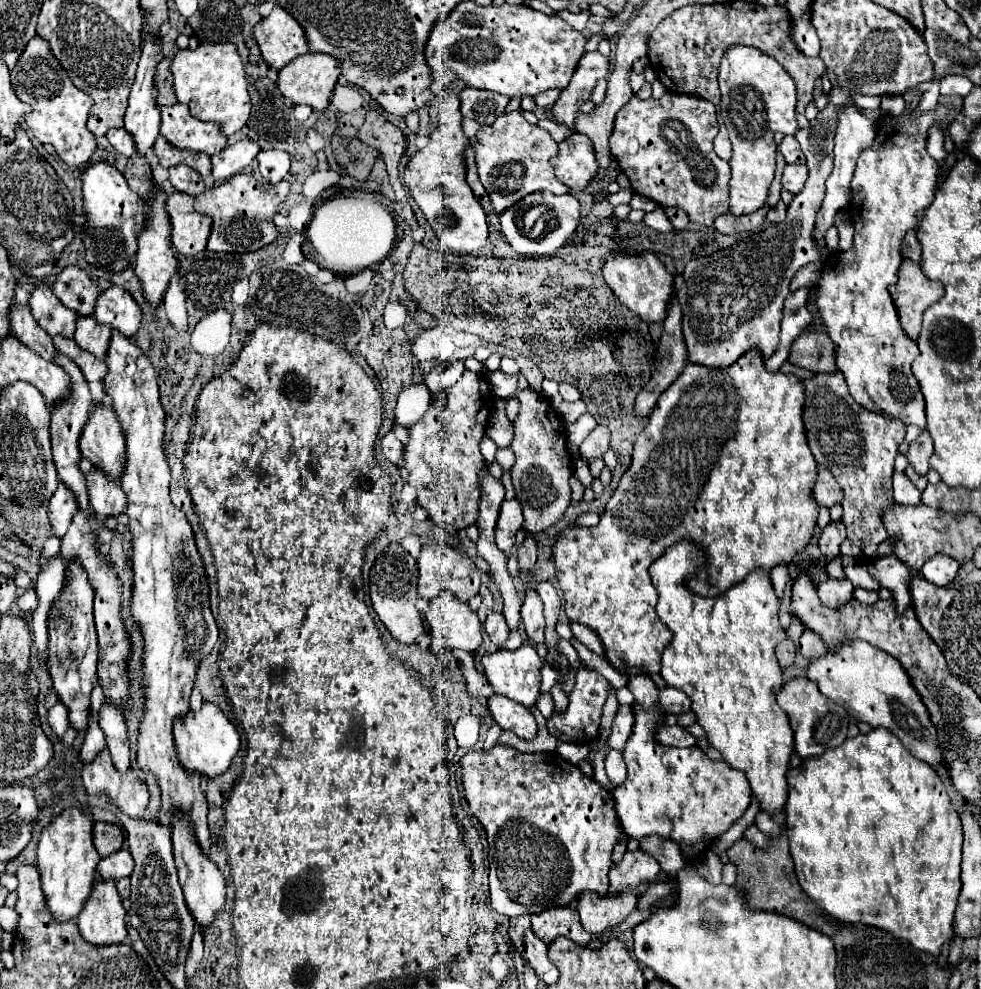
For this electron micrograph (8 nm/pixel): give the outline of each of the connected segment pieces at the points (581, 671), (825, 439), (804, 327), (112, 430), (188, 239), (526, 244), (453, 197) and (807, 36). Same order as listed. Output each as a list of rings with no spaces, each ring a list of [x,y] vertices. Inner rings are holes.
[[[582,663],[578,665],[576,671],[576,681],[574,681],[574,689],[568,695],[568,707],[564,713],[556,713],[546,721],[546,729],[550,735],[554,735],[560,743],[590,743],[594,741],[594,737],[598,737],[600,731],[600,713],[602,713],[602,705],[608,697],[608,681],[598,675],[596,671],[584,667]],[[594,723],[596,723],[596,733],[594,733]]]
[[[840,371],[814,373],[802,383],[806,395],[802,419],[808,445],[816,463],[824,465],[844,491],[842,523],[848,535],[840,547],[842,555],[876,557],[876,547],[886,539],[880,513],[894,503],[894,457],[898,455],[898,445],[904,441],[906,425],[900,423],[900,419],[888,419],[860,407],[848,393],[844,375]]]
[[[802,287],[794,292],[790,292],[788,299],[784,299],[784,311],[782,311],[782,329],[780,329],[780,343],[774,355],[766,361],[766,369],[770,373],[776,373],[780,365],[788,359],[790,355],[790,345],[798,335],[808,331],[812,325],[812,313],[808,310],[808,299],[810,299],[812,289]]]
[[[98,403],[92,409],[80,437],[80,453],[112,481],[120,481],[124,473],[124,431],[110,407]]]
[[[172,193],[166,199],[166,213],[170,217],[170,241],[180,255],[196,255],[206,249],[212,227],[212,217],[200,215],[192,207],[194,197],[186,193]]]
[[[538,191],[538,193],[526,195],[524,199],[520,199],[520,203],[532,203],[532,207],[538,205],[538,203],[544,205],[542,215],[536,219],[534,227],[528,233],[520,233],[522,229],[518,227],[518,203],[512,205],[512,207],[508,207],[498,217],[506,241],[520,255],[552,255],[552,253],[556,253],[556,249],[560,249],[570,239],[570,235],[578,227],[578,217],[580,217],[580,213],[578,213],[578,201],[572,195],[568,195],[568,193],[566,195],[554,195],[550,191]]]
[[[446,95],[440,101],[440,115],[438,115],[438,127],[434,129],[434,133],[430,135],[430,141],[424,149],[420,149],[406,165],[404,169],[404,183],[408,185],[414,201],[418,203],[418,207],[422,209],[422,213],[426,215],[430,227],[436,231],[436,235],[440,237],[440,241],[454,253],[474,253],[478,251],[488,237],[488,221],[484,215],[482,205],[476,201],[470,185],[466,183],[466,157],[464,151],[468,147],[468,137],[464,135],[462,127],[462,113],[460,113],[460,99],[458,95]]]
[[[806,13],[800,19],[794,19],[792,23],[792,39],[798,45],[798,49],[808,57],[818,57],[820,53],[820,41],[818,35],[810,23],[810,13]]]

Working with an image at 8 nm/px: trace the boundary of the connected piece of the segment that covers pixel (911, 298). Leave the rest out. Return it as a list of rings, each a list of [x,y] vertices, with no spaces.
[[[904,259],[898,271],[898,281],[888,287],[888,293],[892,295],[904,333],[916,341],[924,309],[944,295],[944,287],[940,281],[930,281],[918,263]]]

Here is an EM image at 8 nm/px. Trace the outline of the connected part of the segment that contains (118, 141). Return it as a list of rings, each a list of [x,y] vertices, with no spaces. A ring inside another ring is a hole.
[[[110,129],[106,133],[106,139],[110,141],[110,145],[124,157],[134,155],[134,143],[132,143],[132,135],[128,135],[128,131],[122,129]]]

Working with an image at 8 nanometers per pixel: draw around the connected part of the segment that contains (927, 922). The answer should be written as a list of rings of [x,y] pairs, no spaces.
[[[884,727],[872,729],[866,735],[858,735],[854,739],[846,739],[840,747],[824,751],[820,757],[810,757],[804,759],[800,767],[788,769],[786,773],[788,781],[788,803],[786,803],[786,827],[788,827],[788,837],[790,837],[790,855],[794,859],[796,875],[806,891],[806,895],[818,903],[830,917],[842,921],[842,923],[862,923],[862,925],[872,925],[884,931],[892,931],[900,939],[908,939],[916,949],[940,955],[940,947],[954,937],[952,931],[952,921],[954,921],[954,911],[958,903],[958,893],[960,893],[960,859],[962,859],[962,823],[960,817],[950,803],[950,797],[944,789],[944,783],[936,775],[936,771],[916,759],[912,753],[904,749],[904,745]]]

